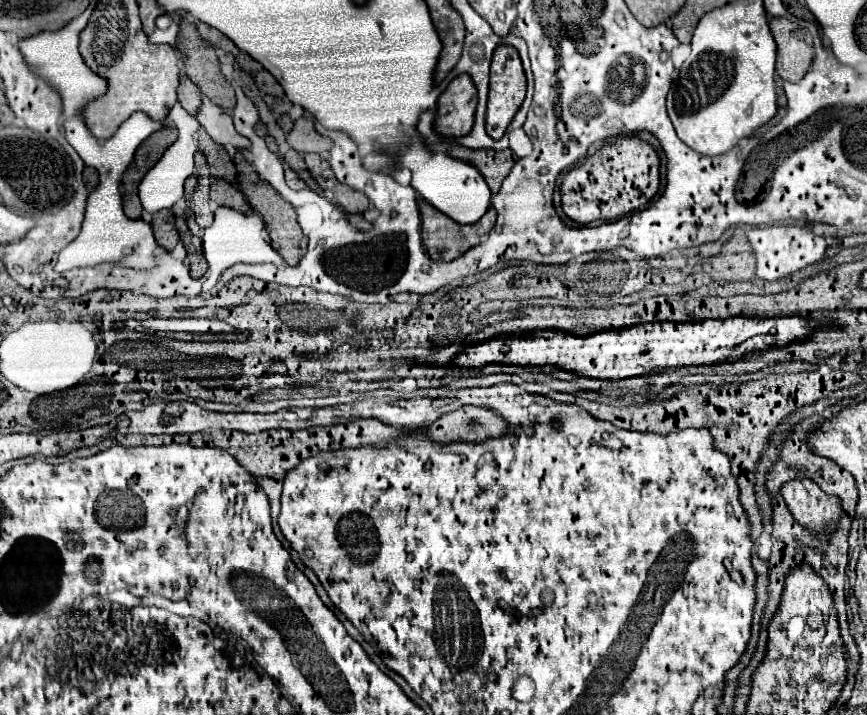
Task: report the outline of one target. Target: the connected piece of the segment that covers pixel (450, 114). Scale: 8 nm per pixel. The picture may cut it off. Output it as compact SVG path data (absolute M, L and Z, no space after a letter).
M468 74L456 76L438 98L436 132L442 136L464 136L474 126L478 90Z

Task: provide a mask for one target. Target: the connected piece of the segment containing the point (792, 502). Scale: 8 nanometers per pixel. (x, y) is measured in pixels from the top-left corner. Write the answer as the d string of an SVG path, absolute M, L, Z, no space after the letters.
M794 478L784 484L782 496L794 516L794 520L814 532L836 530L842 514L842 504L836 496L824 494L818 484L808 478Z

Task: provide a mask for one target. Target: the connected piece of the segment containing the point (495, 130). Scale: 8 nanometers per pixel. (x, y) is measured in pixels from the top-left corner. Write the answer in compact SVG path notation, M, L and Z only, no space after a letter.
M500 44L500 46L496 46L496 54L492 56L490 94L488 94L488 110L486 110L486 132L494 140L504 136L512 118L516 116L516 110L522 106L524 98L526 98L526 76L524 76L524 68L522 68L518 50L514 46Z

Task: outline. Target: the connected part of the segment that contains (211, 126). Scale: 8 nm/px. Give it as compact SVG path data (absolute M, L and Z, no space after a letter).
M204 104L200 108L200 114L196 116L196 120L206 128L206 132L210 134L210 138L226 148L234 148L234 150L248 150L250 148L250 140L240 136L234 130L232 118L228 114L224 114L224 110L216 104Z

